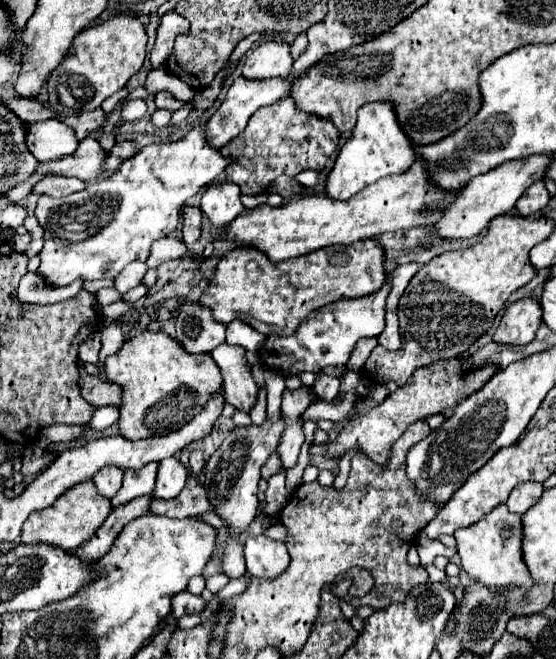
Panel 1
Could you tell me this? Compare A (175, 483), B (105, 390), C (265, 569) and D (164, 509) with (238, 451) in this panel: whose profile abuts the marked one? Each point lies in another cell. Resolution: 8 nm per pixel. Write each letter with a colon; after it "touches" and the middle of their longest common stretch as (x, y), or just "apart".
A: apart
B: apart
C: touches (244, 560)
D: touches (207, 498)

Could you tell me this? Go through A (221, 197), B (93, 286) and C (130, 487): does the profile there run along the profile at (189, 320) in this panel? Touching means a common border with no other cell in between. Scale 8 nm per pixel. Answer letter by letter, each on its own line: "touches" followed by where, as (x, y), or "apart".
A: apart
B: apart
C: apart

